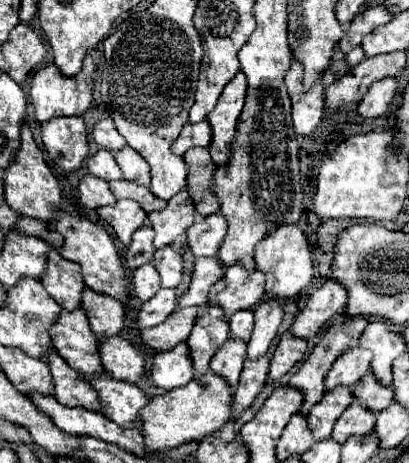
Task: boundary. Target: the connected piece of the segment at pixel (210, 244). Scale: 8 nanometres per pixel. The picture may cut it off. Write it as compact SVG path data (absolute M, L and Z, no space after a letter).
M215 212L205 218L197 218L193 226L189 226L187 242L193 256L215 256L223 238L227 234L227 222L221 212Z

